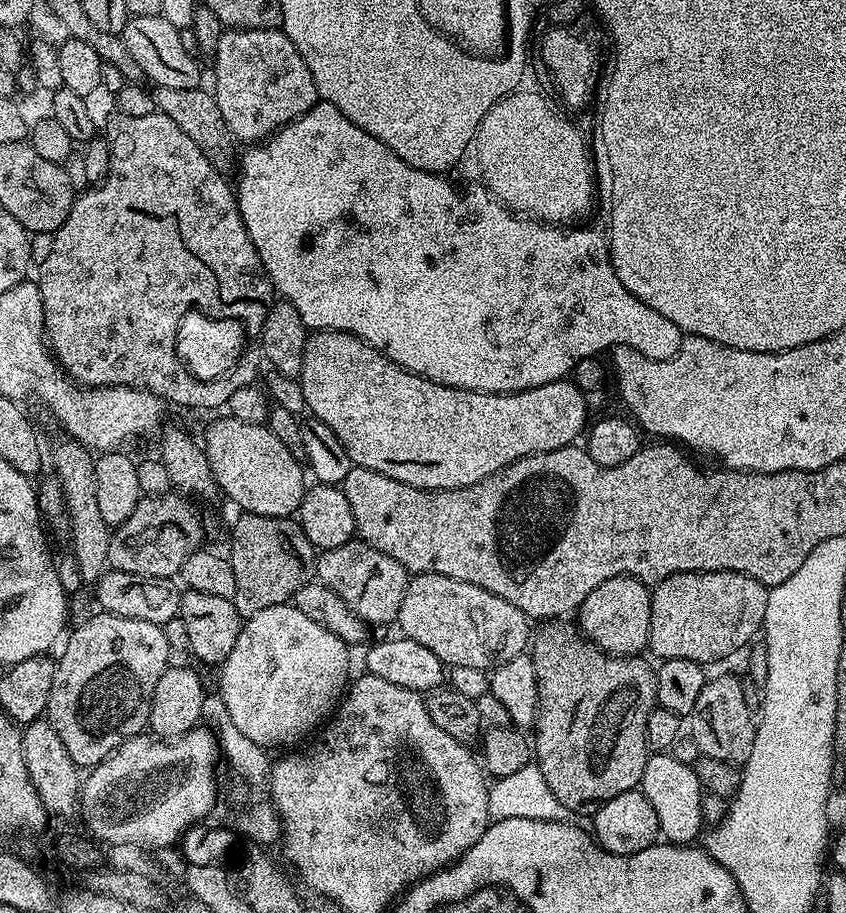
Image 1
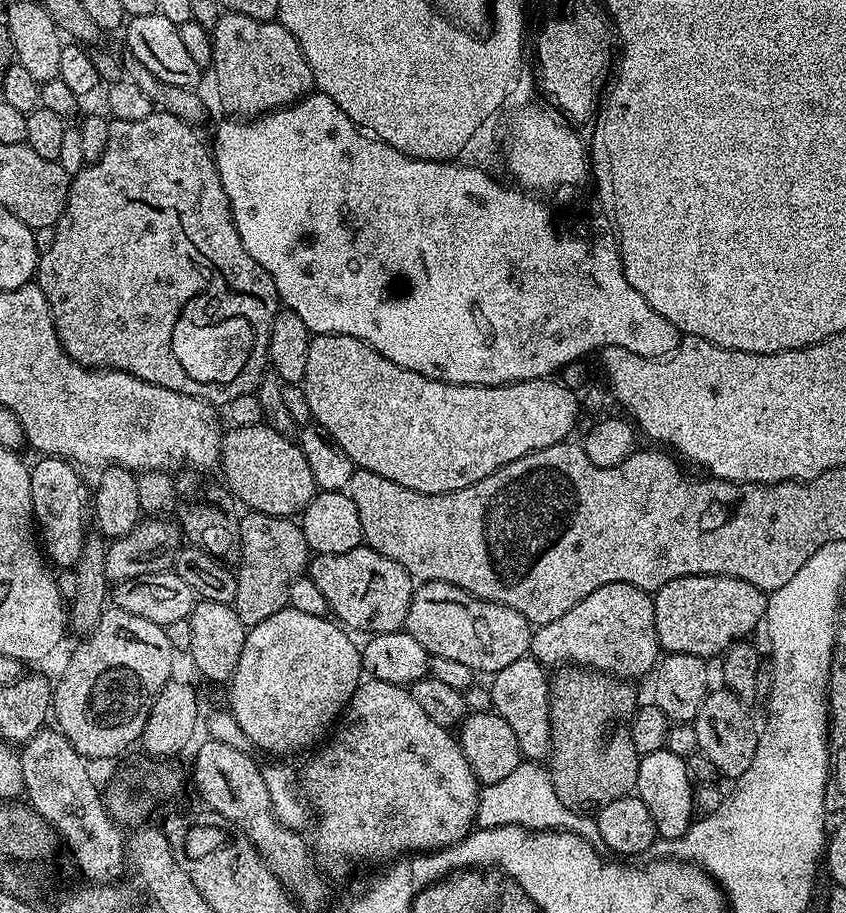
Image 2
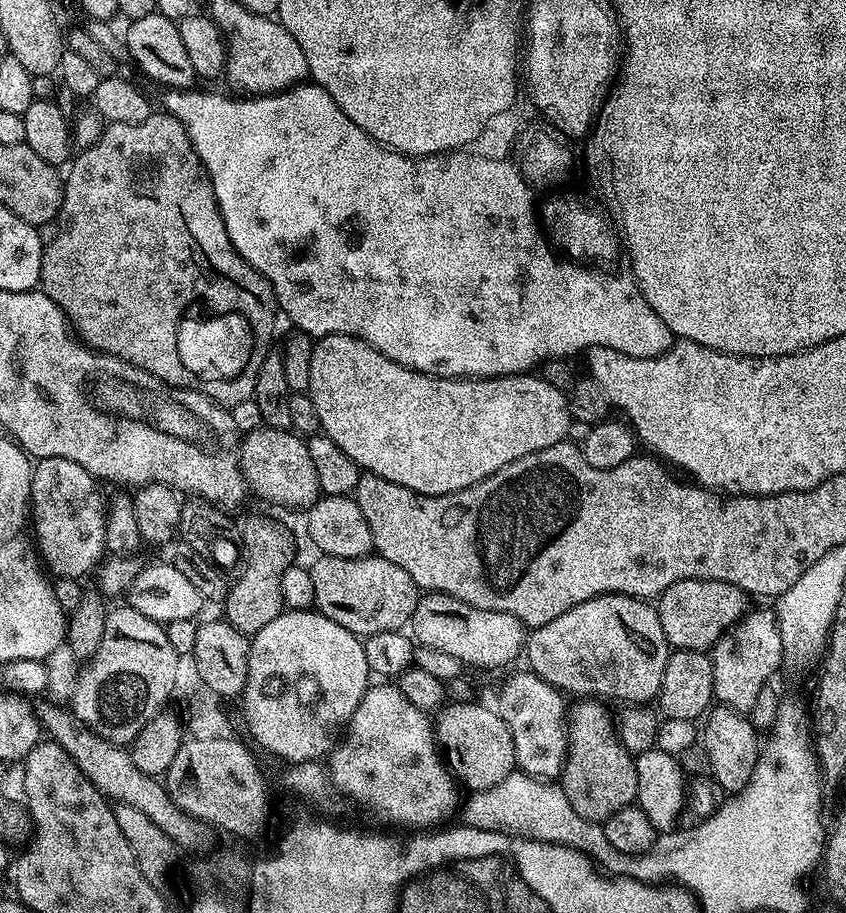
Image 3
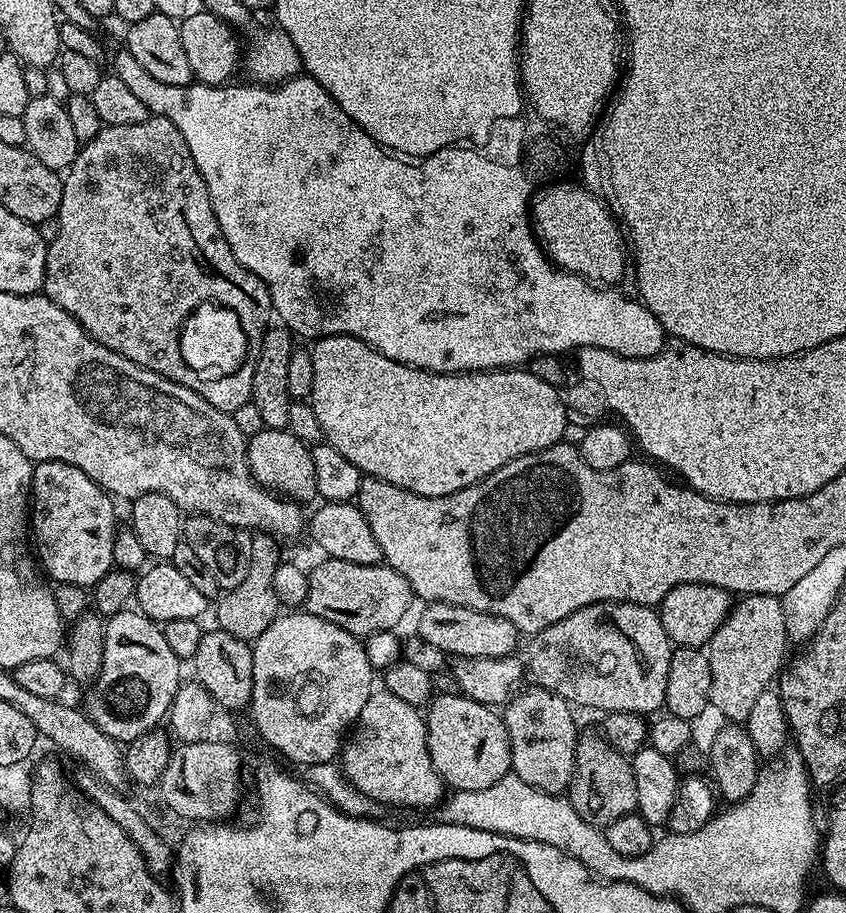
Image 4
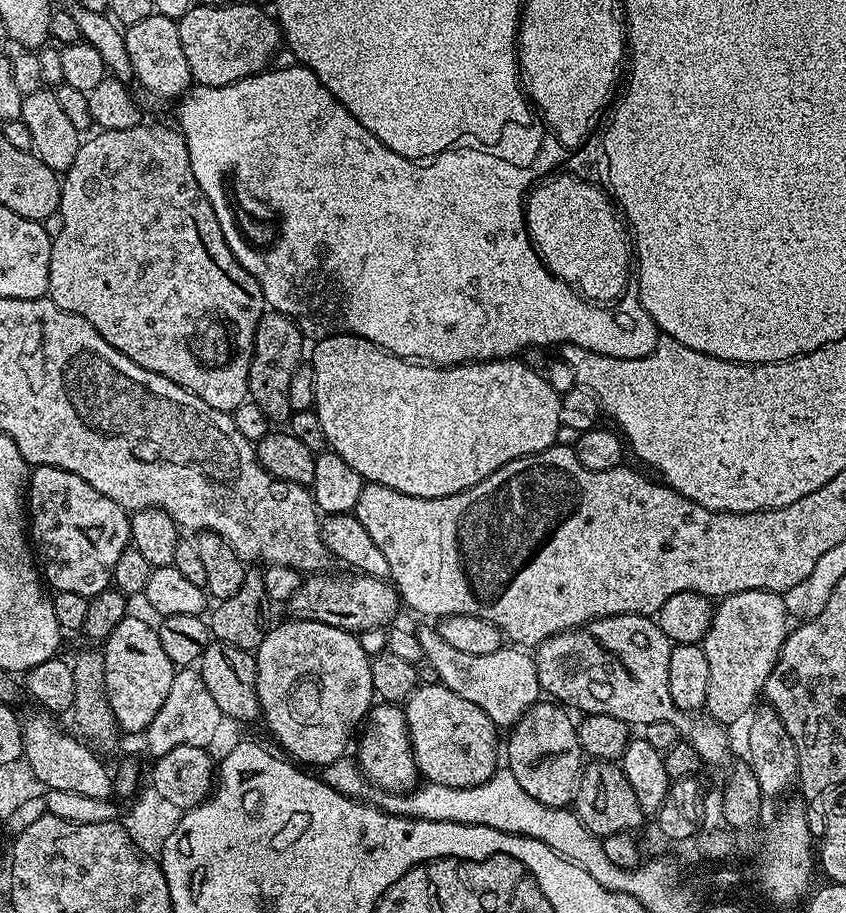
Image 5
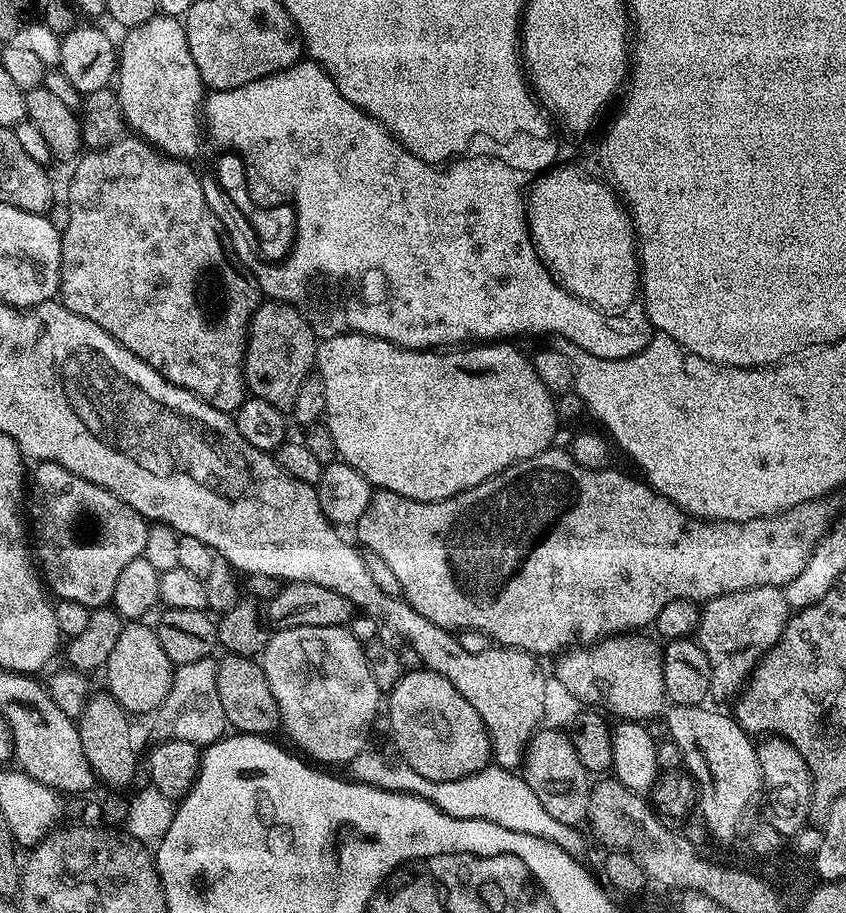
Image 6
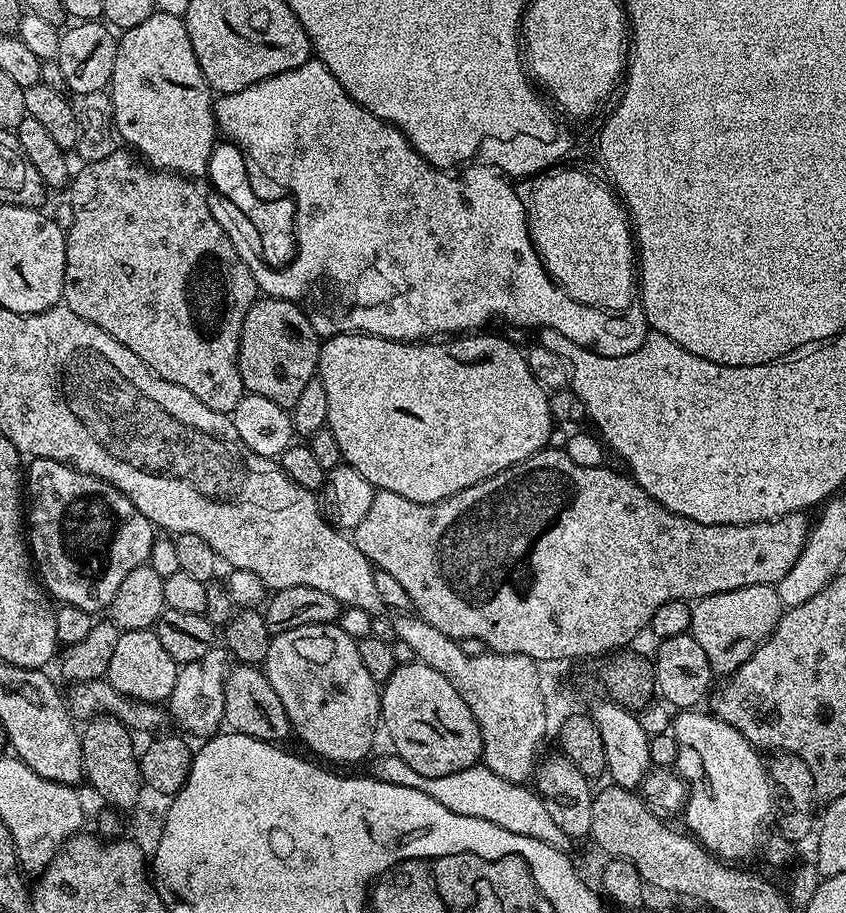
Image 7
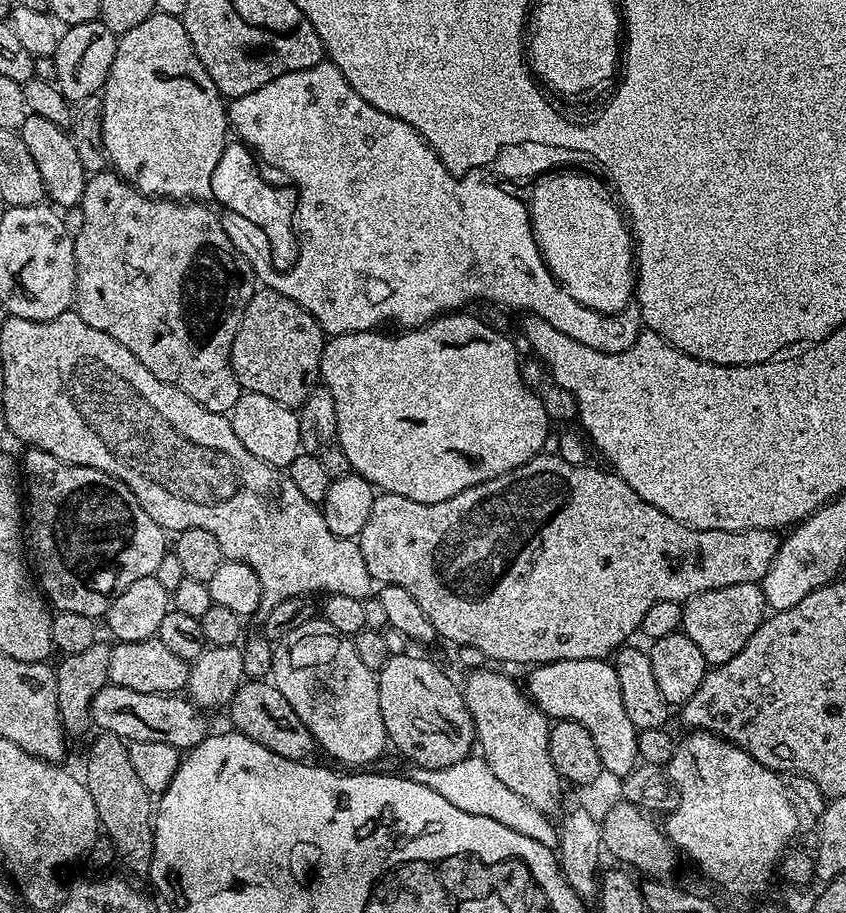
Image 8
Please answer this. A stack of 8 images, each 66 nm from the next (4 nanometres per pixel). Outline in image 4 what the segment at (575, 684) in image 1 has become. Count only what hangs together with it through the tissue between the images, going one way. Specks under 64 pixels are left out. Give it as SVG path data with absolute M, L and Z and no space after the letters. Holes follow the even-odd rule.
M581 735L576 742L576 766L572 769L572 780L566 789L566 799L574 806L574 810L586 822L597 826L607 826L618 818L636 812L636 787L634 786L634 770L632 761L618 750L614 750L608 741L596 736Z

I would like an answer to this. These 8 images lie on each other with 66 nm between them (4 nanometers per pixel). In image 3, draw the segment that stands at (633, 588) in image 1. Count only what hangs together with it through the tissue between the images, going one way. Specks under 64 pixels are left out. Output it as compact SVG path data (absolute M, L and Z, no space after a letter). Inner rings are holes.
M603 592L601 596L576 604L566 610L566 614L558 614L554 622L531 629L526 636L527 667L559 688L561 693L577 692L580 698L624 700L620 702L632 704L652 702L659 697L662 670L666 670L669 651L670 645L666 634L662 634L662 622L655 607L647 599L617 592Z

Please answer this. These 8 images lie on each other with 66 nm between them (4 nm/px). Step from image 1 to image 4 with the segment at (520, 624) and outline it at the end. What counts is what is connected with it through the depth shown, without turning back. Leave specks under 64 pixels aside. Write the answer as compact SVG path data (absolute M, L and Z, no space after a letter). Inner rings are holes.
M433 604L420 616L420 639L430 646L438 646L449 657L459 658L498 658L499 656L513 655L517 650L516 639L518 633L516 627L506 618L498 618L494 614L486 614L478 610L470 610L466 606L457 604Z

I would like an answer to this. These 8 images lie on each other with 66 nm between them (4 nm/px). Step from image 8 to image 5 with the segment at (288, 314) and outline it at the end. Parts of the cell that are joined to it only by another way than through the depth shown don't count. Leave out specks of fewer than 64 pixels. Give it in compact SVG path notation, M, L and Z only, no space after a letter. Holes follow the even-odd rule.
M265 311L264 316L258 322L258 330L254 338L254 350L252 361L248 371L248 395L251 403L266 414L269 421L287 421L293 411L290 406L290 378L302 367L300 355L306 352L306 337L300 331L296 321L289 316L283 316L281 312Z

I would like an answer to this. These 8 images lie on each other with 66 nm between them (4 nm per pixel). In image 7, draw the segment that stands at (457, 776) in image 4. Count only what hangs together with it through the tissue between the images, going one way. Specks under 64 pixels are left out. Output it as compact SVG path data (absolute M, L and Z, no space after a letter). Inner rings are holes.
M415 662L399 665L393 670L392 676L382 684L380 718L383 731L385 728L392 739L391 751L400 756L406 766L418 770L418 774L426 774L426 778L458 774L481 763L484 743L478 722L474 714L470 714L470 706L466 706L466 702L462 702L462 694L458 694L458 690L454 690L454 686L450 686L450 682L430 666Z

